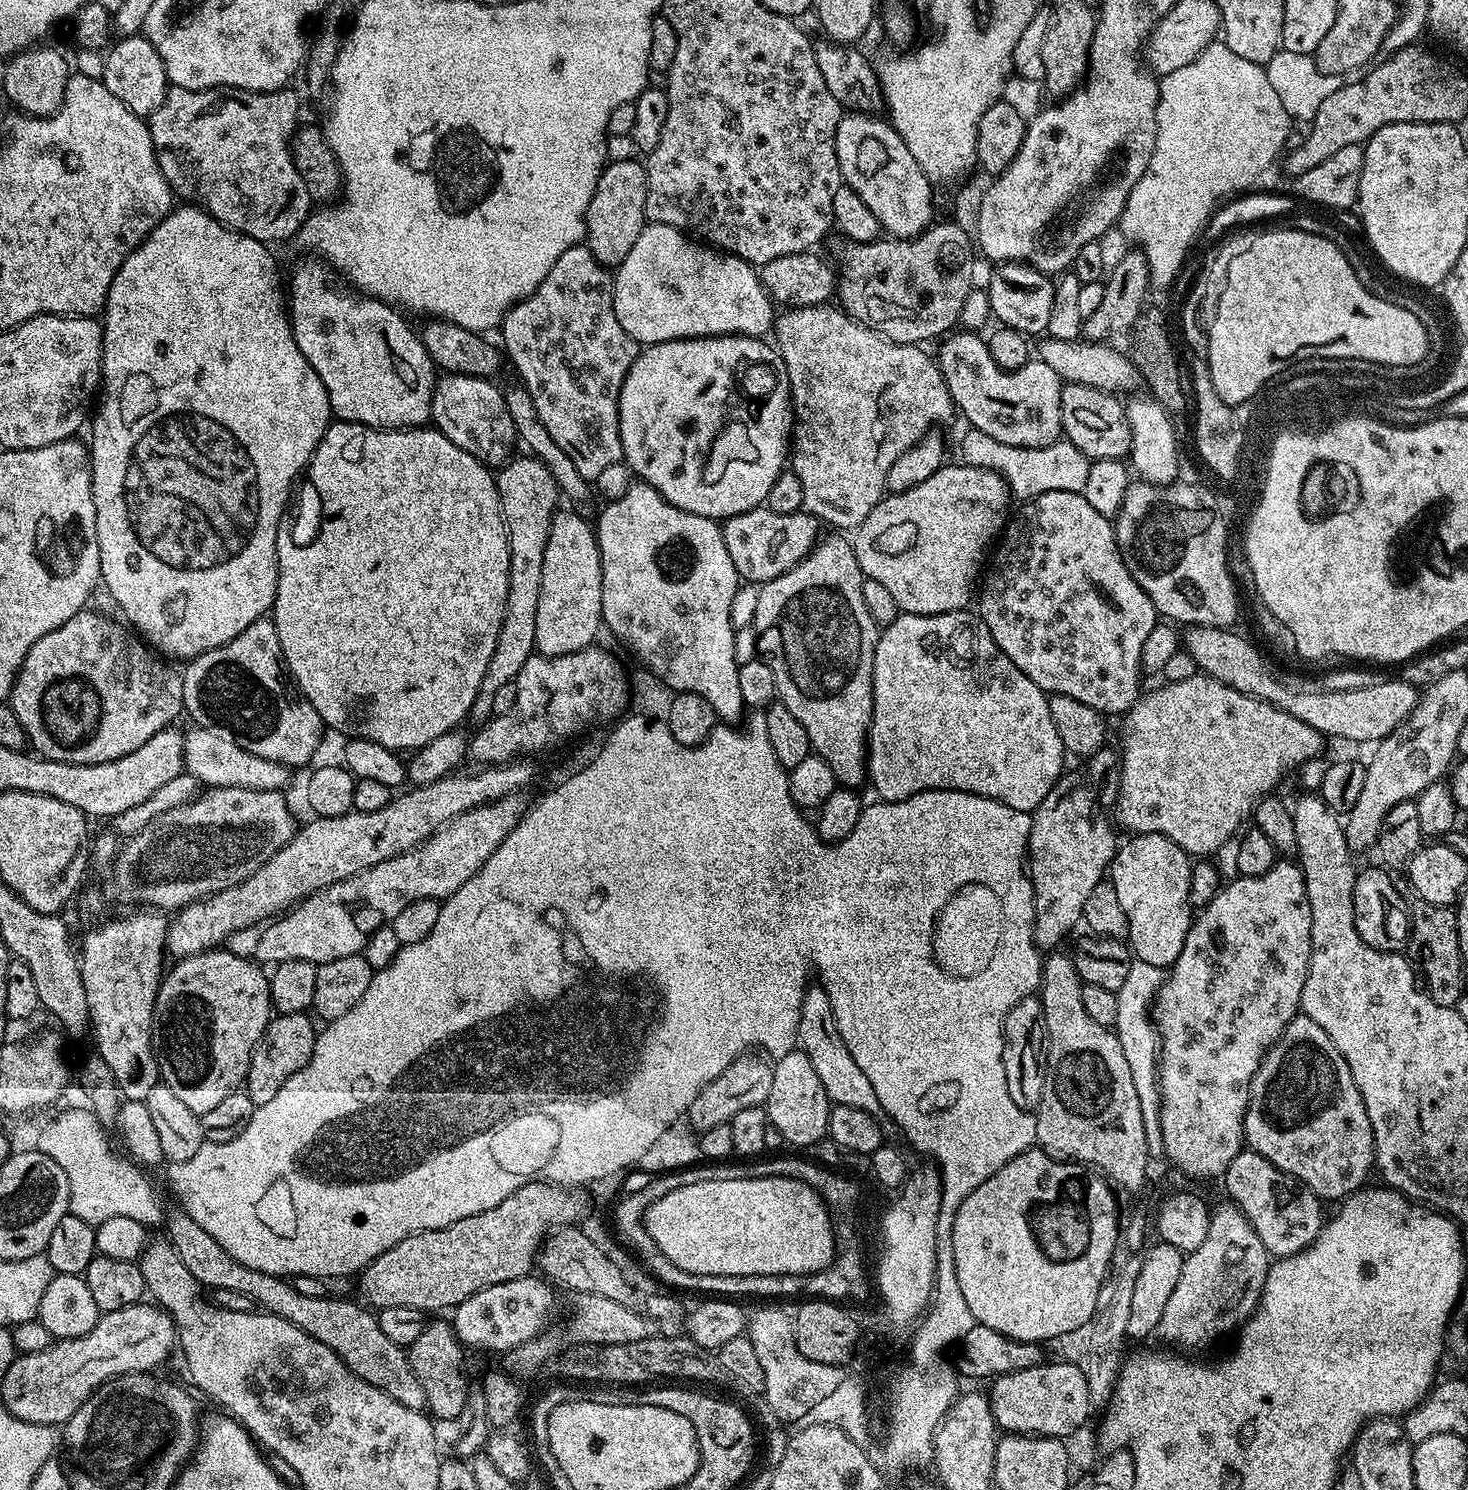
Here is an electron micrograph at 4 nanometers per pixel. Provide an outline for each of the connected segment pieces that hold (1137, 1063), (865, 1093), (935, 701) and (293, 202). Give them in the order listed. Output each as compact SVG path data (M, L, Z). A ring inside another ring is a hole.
M1133 959L1130 974L1126 974L1126 982L1122 982L1120 989L1115 992L1118 998L1118 1018L1114 1031L1122 1042L1126 1063L1130 1065L1134 1090L1138 1090L1138 1106L1142 1106L1142 1122L1149 1134L1160 1131L1160 1036L1152 1019L1152 1009L1156 1003L1156 994L1164 984L1165 975L1165 969L1150 966L1150 962Z
M808 986L804 989L804 1001L800 1004L796 1022L794 1036L798 1041L799 1051L804 1052L806 1058L810 1058L810 1066L814 1066L814 1071L821 1079L828 1099L833 1105L858 1106L860 1110L879 1113L881 1106L878 1102L878 1094L874 1094L874 1086L870 1086L870 1078L866 1078L858 1062L854 1062L854 1054L850 1054L838 1030L838 1022L834 1018L834 1006L830 1006L830 998L826 990L822 986L812 987Z
M965 610L963 612L947 612L946 614L938 614L937 616L910 616L901 614L896 617L896 621L886 629L879 633L876 649L874 650L874 678L872 679L872 725L868 728L868 774L867 779L872 780L872 788L877 792L881 801L886 800L905 800L919 792L927 792L937 788L943 792L969 792L975 796L982 798L990 798L1002 802L1006 806L1014 806L1014 810L1022 810L1023 812L1035 812L1036 808L1042 802L1042 798L1046 798L1046 794L1050 794L1050 790L1060 781L1060 777L1066 771L1064 765L1066 753L1062 746L1062 738L1058 738L1058 730L1054 730L1054 718L1050 718L1050 706L1048 705L1048 696L1039 688L1034 686L1034 682L1030 682L1030 678L1026 678L1026 674L1022 674L1022 670L1018 670L1018 666L1014 666L1014 662L1010 662L1010 658L1006 658L1006 654L1002 654L1002 650L998 650L998 646L990 638L990 630L986 630L986 626L980 621L979 615L975 611Z
M175 86L167 89L164 103L158 105L147 117L146 123L150 130L150 138L154 146L154 154L158 158L158 166L166 178L166 182L172 187L173 193L180 196L181 201L191 202L197 208L203 208L205 212L211 214L218 222L222 222L226 227L233 228L235 232L246 234L255 240L273 242L272 240L289 240L295 237L300 231L300 227L306 222L308 213L313 211L314 201L308 193L306 182L302 174L294 166L292 157L292 138L296 135L298 119L300 116L300 100L296 97L296 92L292 86L280 87L276 91L270 92L247 92L237 88L207 88L206 90L186 90Z

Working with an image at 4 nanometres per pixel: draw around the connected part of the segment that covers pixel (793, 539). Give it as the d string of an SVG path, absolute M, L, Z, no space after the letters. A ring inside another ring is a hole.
M761 506L731 516L723 521L722 527L726 550L730 550L730 559L734 561L734 570L738 570L741 581L762 585L786 574L812 553L821 535L822 524L807 510L774 514L774 510Z

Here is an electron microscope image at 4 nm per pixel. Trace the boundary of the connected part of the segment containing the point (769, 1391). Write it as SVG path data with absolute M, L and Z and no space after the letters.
M760 1308L746 1320L746 1334L750 1342L754 1342L758 1362L762 1362L762 1374L766 1377L763 1399L768 1399L773 1414L785 1422L802 1418L802 1414L818 1406L818 1402L833 1396L846 1379L843 1367L826 1362L810 1362L810 1358L798 1350L792 1321L793 1317L789 1313L787 1316L780 1308Z

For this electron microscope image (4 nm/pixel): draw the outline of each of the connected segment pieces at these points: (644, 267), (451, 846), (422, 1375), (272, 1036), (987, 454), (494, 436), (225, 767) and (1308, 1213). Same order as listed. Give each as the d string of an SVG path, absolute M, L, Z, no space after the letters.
M649 223L642 234L638 234L638 242L634 242L630 254L626 254L626 262L615 269L612 297L614 314L618 314L622 330L641 346L693 340L699 336L764 338L774 328L774 305L768 291L760 284L760 273L753 265L665 224Z
M520 794L503 796L474 810L466 810L417 848L386 862L378 862L378 866L307 896L263 929L265 932L256 940L255 959L264 966L273 962L303 962L319 966L334 962L334 958L363 953L370 933L391 922L399 912L406 910L406 906L410 906L410 902L443 902L462 890L462 886L482 870L486 858L502 846L510 830L518 826L530 807L524 798Z
M447 1319L436 1320L433 1324L432 1321L425 1323L422 1334L418 1334L416 1341L409 1344L406 1351L414 1375L419 1382L422 1382L422 1387L426 1392L427 1411L437 1421L456 1421L462 1408L469 1404L470 1388L468 1388L468 1380L464 1377L463 1370L460 1369L464 1364L466 1352L459 1338L456 1337L451 1323Z
M281 1012L268 1021L262 1038L252 1052L246 1081L247 1094L257 1106L270 1102L270 1098L274 1098L274 1094L278 1094L278 1090L282 1090L282 1086L286 1086L286 1082L290 1082L290 1078L294 1078L294 1074L310 1062L318 1035L317 1025L312 1025L311 1019L313 1017L308 1012Z
M969 427L968 433L960 440L959 459L975 468L985 468L997 472L1008 484L1008 491L1013 497L1021 496L1027 502L1034 496L1041 496L1050 490L1066 490L1067 492L1083 492L1086 486L1089 459L1066 438L1054 441L1050 446L1041 448L1019 448L1006 446L1006 442L998 442L998 438L990 438L990 434L982 434L982 430Z
M444 374L437 379L432 392L431 423L454 446L462 446L474 458L496 470L513 459L512 447L518 444L514 422L510 422L510 410L506 410L504 393L483 376L453 376Z
M195 726L184 732L184 772L208 788L253 788L254 790L281 791L288 780L290 769L286 764L270 762L270 758L258 758L250 750L242 750L234 738L226 738L215 730Z
M1241 1150L1230 1162L1228 1171L1222 1177L1222 1183L1224 1183L1225 1190L1228 1191L1227 1199L1231 1203L1237 1204L1246 1214L1246 1218L1250 1222L1250 1226L1254 1226L1258 1238L1262 1238L1262 1246L1268 1252L1269 1257L1283 1258L1298 1254L1319 1236L1321 1228L1326 1223L1326 1212L1324 1216L1323 1210L1320 1209L1322 1207L1320 1197L1314 1195L1293 1176L1288 1176L1282 1170L1278 1170L1278 1166L1274 1166L1274 1162L1262 1158L1262 1154L1257 1152Z

